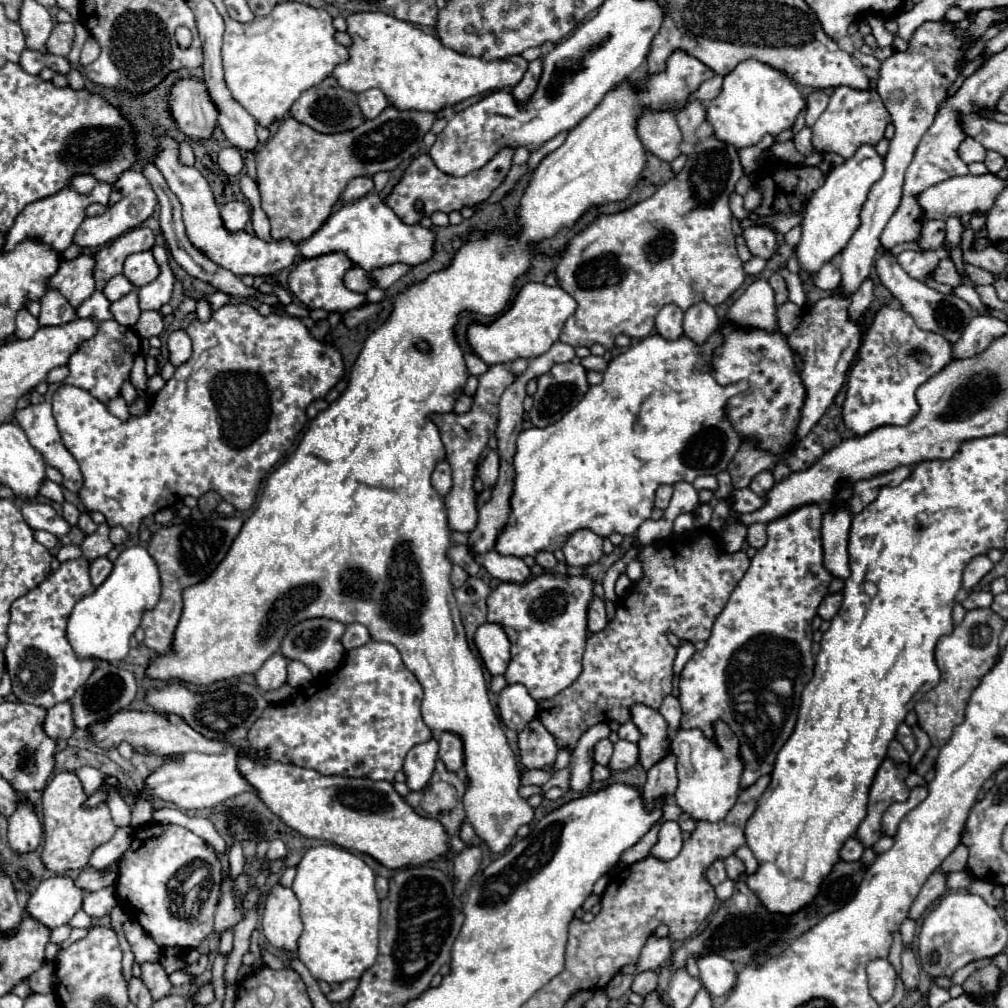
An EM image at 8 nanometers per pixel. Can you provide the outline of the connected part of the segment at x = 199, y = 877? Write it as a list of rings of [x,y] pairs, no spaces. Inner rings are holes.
[[[148,825],[136,831],[136,837],[132,841],[132,847],[122,855],[122,859],[118,861],[118,883],[116,883],[116,891],[118,891],[118,903],[122,907],[122,911],[136,923],[142,925],[142,929],[150,935],[150,939],[160,947],[160,949],[194,949],[198,947],[210,933],[212,933],[212,925],[214,925],[214,909],[216,903],[220,899],[220,881],[222,881],[222,865],[214,853],[212,847],[208,847],[198,835],[194,835],[192,831],[180,827],[180,825]],[[174,895],[182,897],[182,901],[178,901],[180,905],[186,903],[186,899],[192,899],[190,903],[198,903],[200,905],[200,913],[198,917],[192,919],[180,919],[176,915],[172,915],[172,903],[174,903]]]

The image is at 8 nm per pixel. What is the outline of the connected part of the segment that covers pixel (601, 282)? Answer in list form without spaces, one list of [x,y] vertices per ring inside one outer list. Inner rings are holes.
[[[708,137],[694,145],[686,163],[688,165],[652,197],[626,211],[598,217],[570,241],[556,267],[556,275],[558,285],[576,299],[578,309],[562,329],[562,343],[572,347],[592,347],[594,343],[600,343],[610,349],[614,337],[620,333],[644,339],[652,333],[654,317],[666,303],[678,303],[682,311],[698,303],[698,299],[706,299],[710,305],[720,305],[744,283],[744,263],[736,253],[730,219],[732,213],[728,207],[730,195],[734,193],[738,179],[744,175],[738,149],[716,137]]]

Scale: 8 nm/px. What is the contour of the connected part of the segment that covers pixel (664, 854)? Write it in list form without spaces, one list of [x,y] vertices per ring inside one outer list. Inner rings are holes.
[[[664,821],[658,831],[658,841],[650,849],[650,855],[660,861],[674,859],[682,849],[682,831],[678,821]]]

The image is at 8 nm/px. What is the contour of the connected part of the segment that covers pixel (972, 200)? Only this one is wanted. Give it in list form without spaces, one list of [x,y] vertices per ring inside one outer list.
[[[992,173],[974,177],[974,175],[964,175],[964,177],[952,177],[946,179],[926,191],[922,191],[916,201],[920,205],[920,221],[930,221],[930,219],[948,219],[948,217],[960,217],[964,213],[976,213],[976,211],[990,211],[996,197],[1000,195],[1000,191],[1006,187],[1006,183],[1002,179],[998,179]]]

